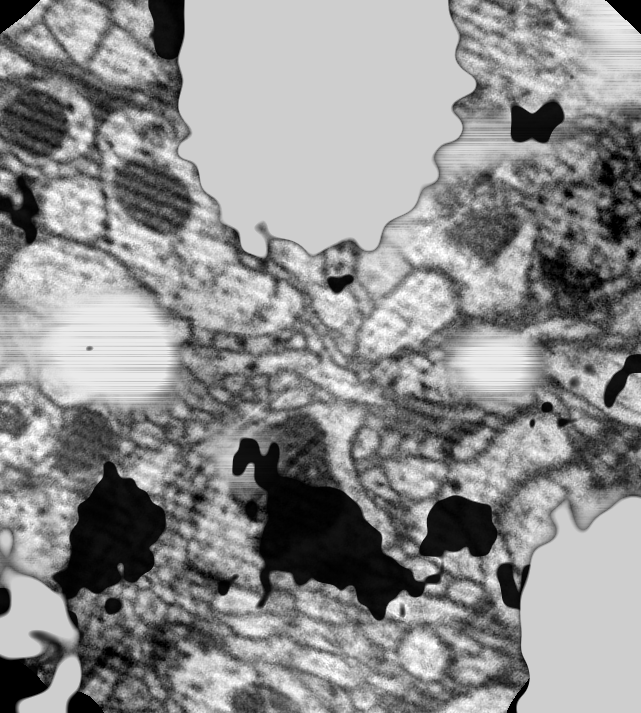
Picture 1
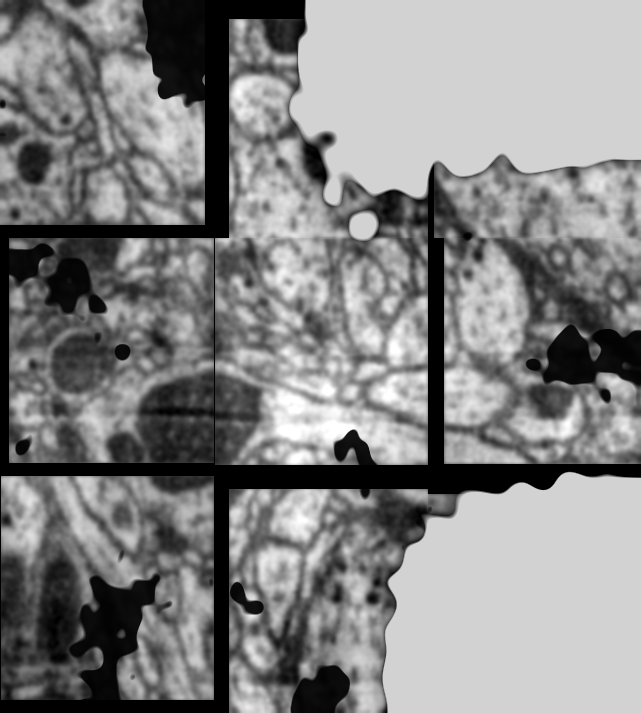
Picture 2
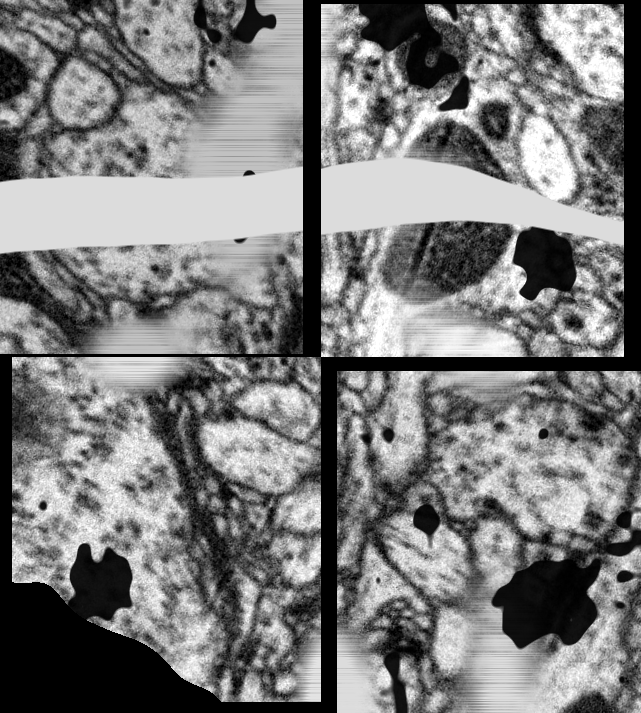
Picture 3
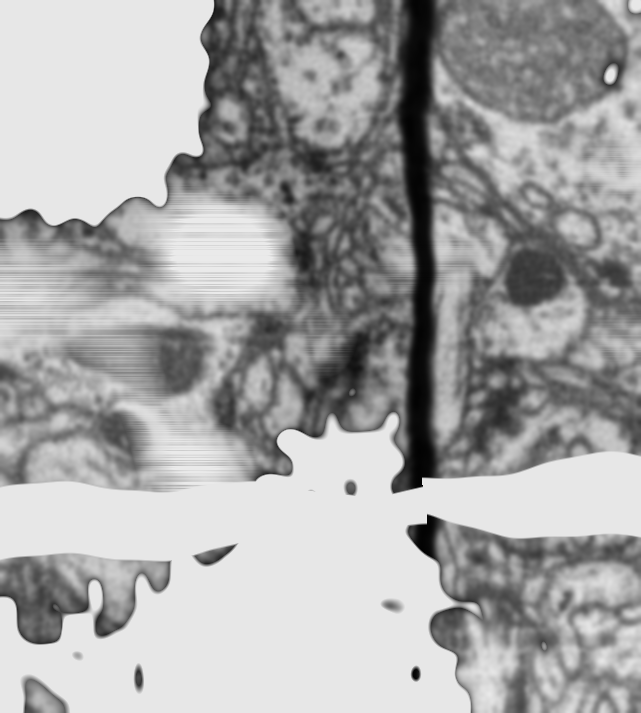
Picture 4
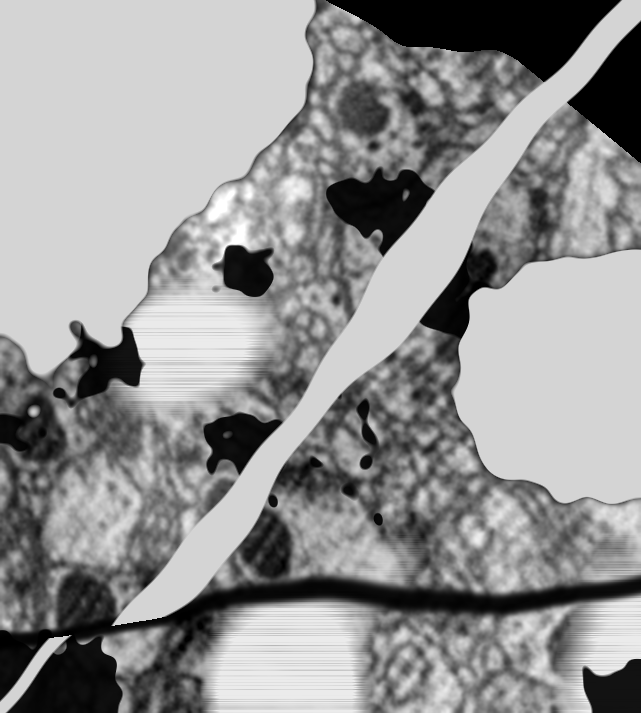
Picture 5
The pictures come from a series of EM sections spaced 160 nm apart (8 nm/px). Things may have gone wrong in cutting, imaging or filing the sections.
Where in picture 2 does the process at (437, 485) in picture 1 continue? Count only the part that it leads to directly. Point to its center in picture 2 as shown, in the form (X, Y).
(297, 518)

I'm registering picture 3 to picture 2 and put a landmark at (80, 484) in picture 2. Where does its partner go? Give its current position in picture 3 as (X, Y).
(545, 128)

